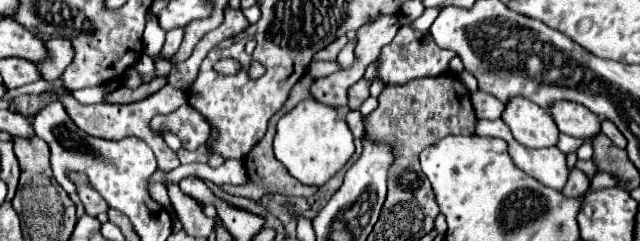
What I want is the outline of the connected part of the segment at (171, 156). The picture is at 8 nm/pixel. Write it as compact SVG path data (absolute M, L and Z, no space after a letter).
M165 85L163 89L159 89L157 93L153 93L151 97L137 101L137 103L129 103L129 105L109 105L109 103L101 103L101 105L81 105L79 101L75 101L69 93L61 95L59 101L63 103L65 111L69 111L69 117L73 119L73 123L77 123L77 127L81 127L81 131L93 135L93 137L101 137L101 139L123 139L127 135L137 135L139 139L143 139L155 153L157 157L157 167L163 171L171 171L179 165L177 155L167 147L167 143L163 141L163 137L157 137L151 129L149 129L149 121L155 115L165 115L175 111L177 107L181 107L187 101L187 95L183 99L183 91Z

